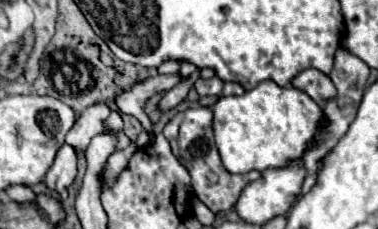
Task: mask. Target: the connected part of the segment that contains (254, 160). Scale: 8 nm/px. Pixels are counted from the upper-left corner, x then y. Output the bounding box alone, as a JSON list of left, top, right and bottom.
[213,80,321,174]

